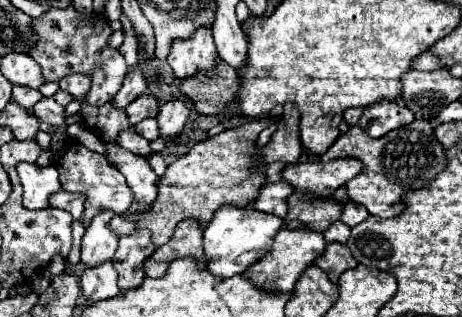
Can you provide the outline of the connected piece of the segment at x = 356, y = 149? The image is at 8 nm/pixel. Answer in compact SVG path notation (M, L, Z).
M423 118L413 120L409 126L391 130L381 138L369 138L359 126L349 126L349 130L341 134L321 156L323 162L333 158L357 158L363 162L363 174L357 174L353 180L349 180L345 184L345 192L349 200L363 204L369 214L379 218L401 214L405 208L401 194L427 186L427 182L433 180L445 166L443 146L439 146L429 120Z

